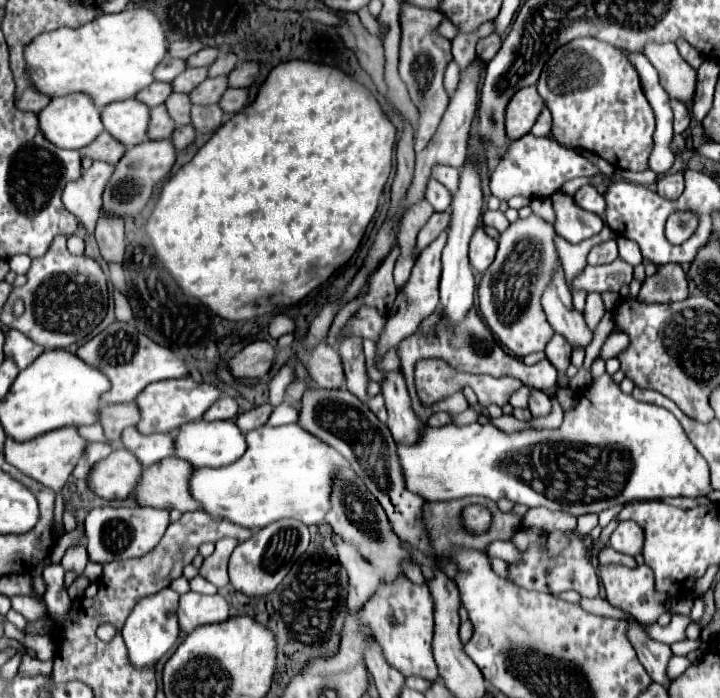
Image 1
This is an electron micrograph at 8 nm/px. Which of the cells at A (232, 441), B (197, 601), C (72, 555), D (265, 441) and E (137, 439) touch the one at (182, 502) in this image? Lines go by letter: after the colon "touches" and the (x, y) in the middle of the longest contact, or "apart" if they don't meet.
A: touches (185, 461)
B: apart
C: apart
D: touches (191, 492)
E: touches (158, 461)

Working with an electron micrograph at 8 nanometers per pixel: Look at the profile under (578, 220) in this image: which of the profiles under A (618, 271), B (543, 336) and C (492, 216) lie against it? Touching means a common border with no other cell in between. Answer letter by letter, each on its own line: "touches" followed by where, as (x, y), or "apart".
A: apart
B: touches (554, 228)
C: apart

